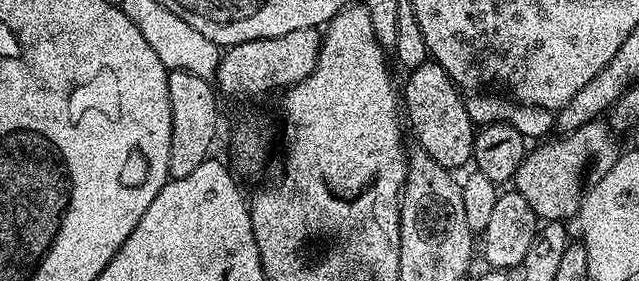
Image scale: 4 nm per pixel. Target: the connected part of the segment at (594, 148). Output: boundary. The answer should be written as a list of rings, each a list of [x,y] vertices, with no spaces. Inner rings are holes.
[[[601,120],[584,122],[578,130],[562,133],[557,136],[561,138],[554,142],[542,141],[538,150],[530,149],[526,153],[523,164],[519,164],[515,172],[512,185],[519,196],[523,196],[527,204],[531,204],[538,219],[545,222],[565,222],[572,214],[574,217],[580,211],[585,191],[590,185],[589,174],[593,174],[594,179],[599,179],[611,172],[615,160],[621,157],[623,150],[622,147],[617,147],[616,140],[609,135],[610,127],[605,127],[603,123]]]

